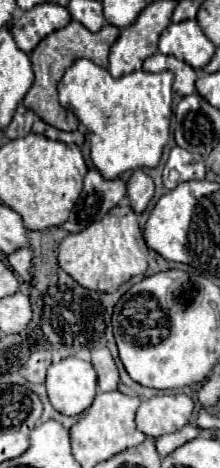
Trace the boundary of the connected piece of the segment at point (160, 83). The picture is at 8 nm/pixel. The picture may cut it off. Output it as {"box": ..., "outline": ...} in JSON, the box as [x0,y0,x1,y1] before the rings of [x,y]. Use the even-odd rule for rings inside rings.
{"box":[59,59,173,179],"outline":[[[77,59],[59,83],[59,101],[65,109],[75,113],[83,125],[89,145],[91,161],[107,179],[115,179],[125,171],[141,167],[157,167],[163,147],[169,141],[171,113],[173,113],[173,73],[133,71],[121,79],[113,79],[107,69],[89,59]]]}

